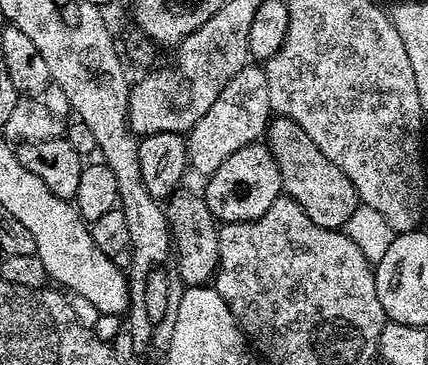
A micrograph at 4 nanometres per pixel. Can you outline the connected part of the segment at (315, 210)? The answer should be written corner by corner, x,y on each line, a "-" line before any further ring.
271,116
264,143
272,151
276,167
280,167
283,194
300,203
304,215
308,215
316,227
345,227
360,204
356,187
352,179
348,179
348,175
344,175
344,171
340,171
340,167
336,167
336,163
332,163
332,159
328,159
312,139
308,139
308,135
304,135
304,127
287,117

